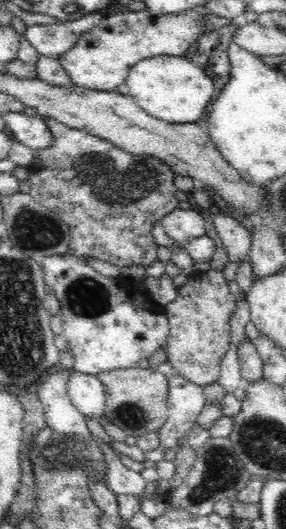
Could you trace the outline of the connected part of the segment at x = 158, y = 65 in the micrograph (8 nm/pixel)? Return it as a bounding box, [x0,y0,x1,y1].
[125,55,215,123]

